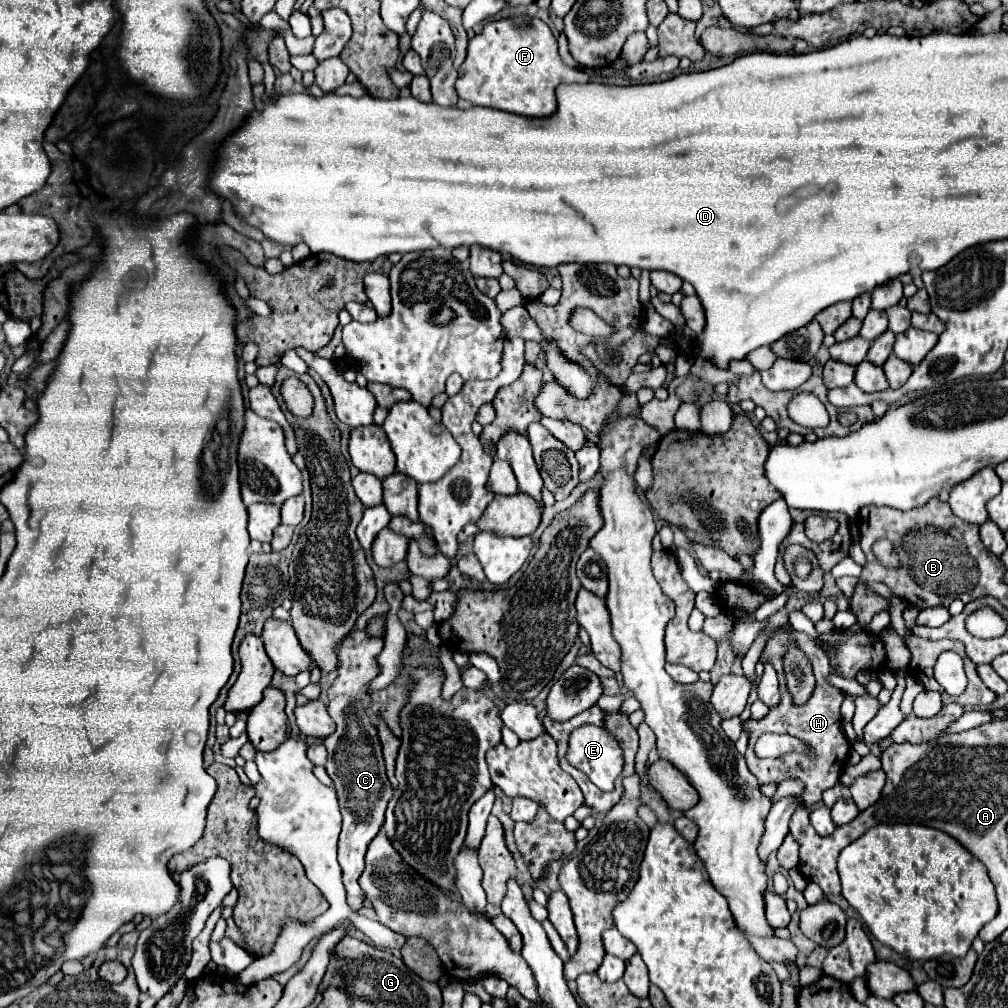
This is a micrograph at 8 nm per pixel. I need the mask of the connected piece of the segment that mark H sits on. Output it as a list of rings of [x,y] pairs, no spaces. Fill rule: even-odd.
[[[788,631],[786,633],[774,633],[770,637],[770,641],[766,643],[766,649],[760,657],[762,663],[770,661],[776,669],[780,681],[779,691],[782,695],[780,699],[780,705],[772,707],[770,713],[766,715],[764,721],[746,721],[744,727],[748,729],[750,733],[750,739],[748,739],[748,751],[746,751],[746,763],[748,763],[748,769],[760,779],[762,785],[766,783],[780,783],[784,779],[790,779],[790,777],[798,777],[804,781],[806,785],[806,791],[802,793],[802,799],[804,799],[804,805],[812,805],[812,803],[818,803],[822,799],[822,793],[830,787],[834,787],[838,783],[838,775],[848,759],[848,753],[850,753],[850,741],[846,739],[844,731],[842,731],[842,717],[840,717],[840,705],[844,701],[844,693],[840,689],[834,689],[832,685],[826,683],[826,675],[830,673],[830,661],[826,657],[826,653],[816,645],[816,641],[804,633],[798,633],[798,631]],[[790,643],[796,643],[798,647],[806,647],[806,657],[812,665],[812,671],[814,671],[814,677],[816,677],[816,687],[814,687],[814,693],[812,697],[808,699],[808,703],[804,705],[794,705],[792,703],[792,695],[786,691],[786,681],[784,674],[784,667],[782,667],[782,657],[786,653],[786,649]],[[762,733],[786,733],[786,735],[792,735],[792,737],[798,737],[800,741],[808,743],[810,747],[810,753],[804,755],[804,761],[800,761],[800,753],[786,753],[782,757],[776,757],[776,759],[758,759],[754,755],[754,743],[756,739],[762,735]]]

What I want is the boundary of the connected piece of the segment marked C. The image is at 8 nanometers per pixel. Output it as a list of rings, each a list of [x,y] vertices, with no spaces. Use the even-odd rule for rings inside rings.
[[[354,629],[344,639],[336,643],[336,657],[338,657],[338,677],[328,689],[328,713],[336,721],[336,731],[324,739],[324,747],[328,751],[326,773],[334,781],[334,789],[338,793],[344,827],[340,833],[338,843],[338,863],[342,867],[344,887],[348,905],[354,911],[362,909],[366,899],[364,891],[358,885],[358,879],[364,871],[364,855],[370,841],[378,835],[384,823],[384,811],[388,801],[392,799],[392,787],[386,777],[386,767],[382,759],[382,745],[378,739],[376,723],[366,715],[372,699],[370,699],[370,683],[374,677],[380,675],[378,655],[384,649],[384,639],[368,635],[366,629]]]

